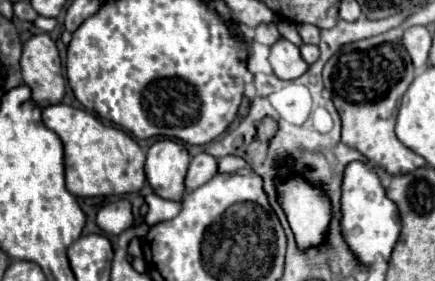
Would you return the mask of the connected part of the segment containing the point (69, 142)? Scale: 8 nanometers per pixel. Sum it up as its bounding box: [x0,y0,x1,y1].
[42,103,144,197]

